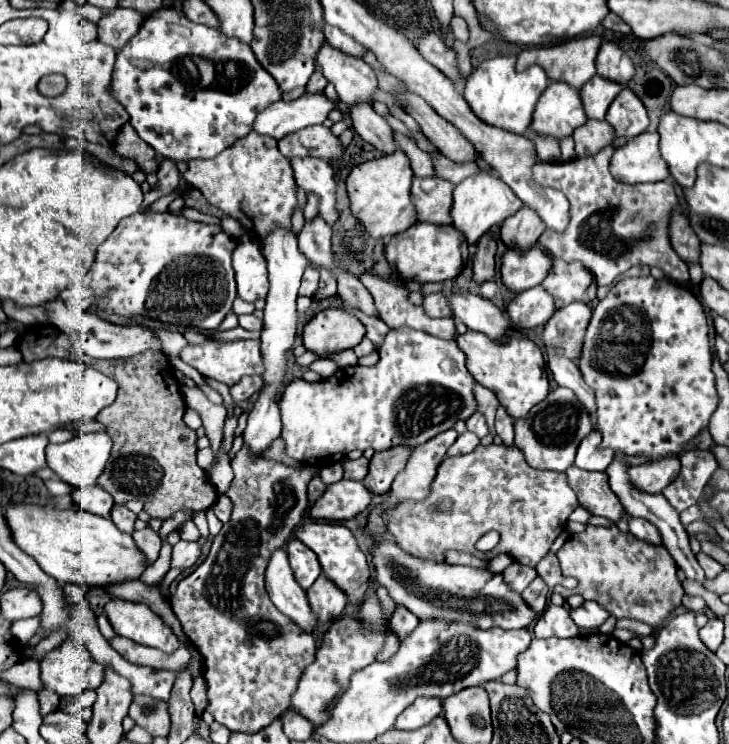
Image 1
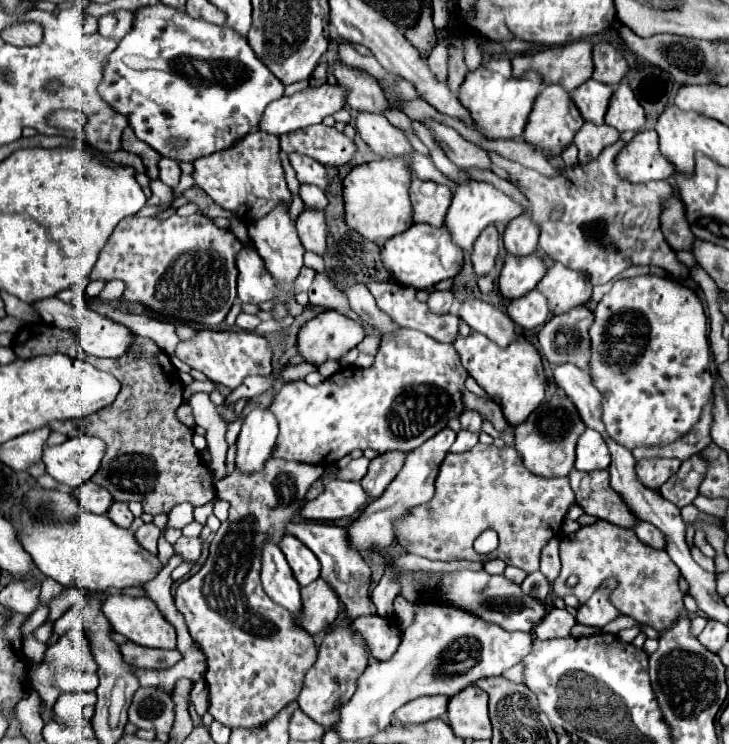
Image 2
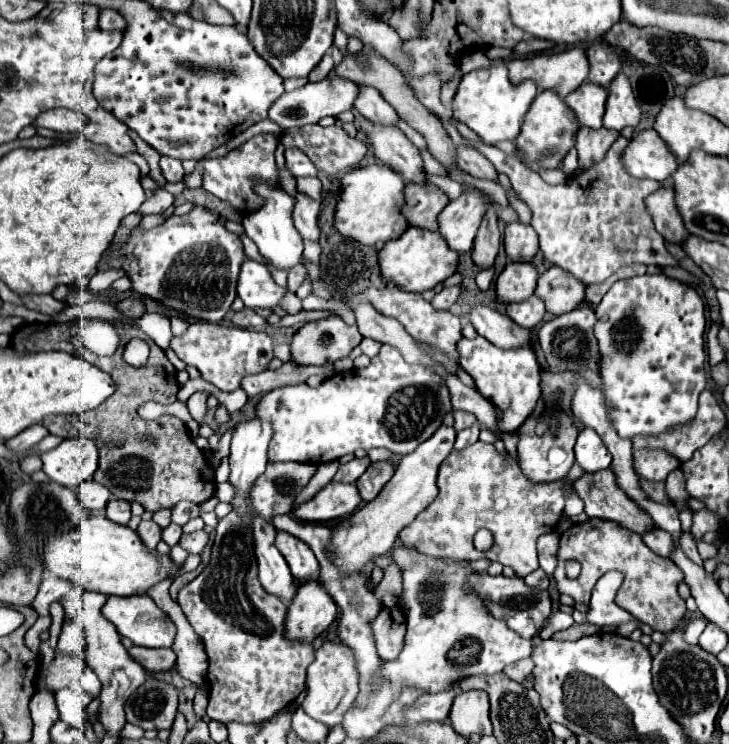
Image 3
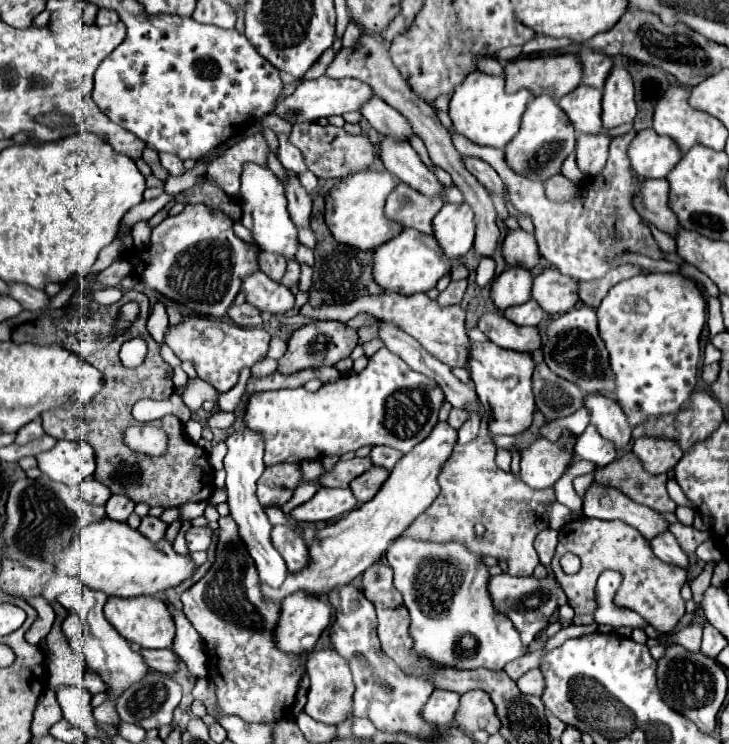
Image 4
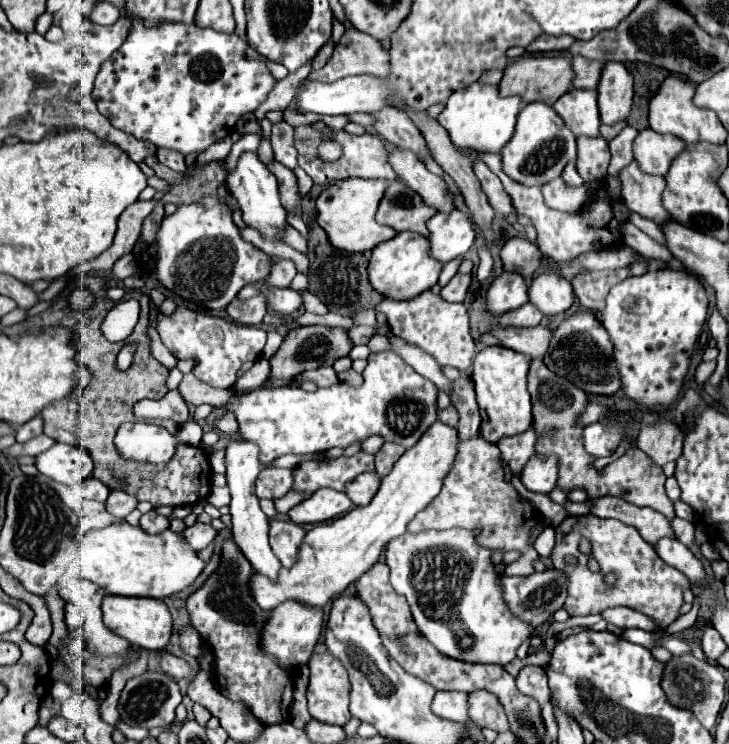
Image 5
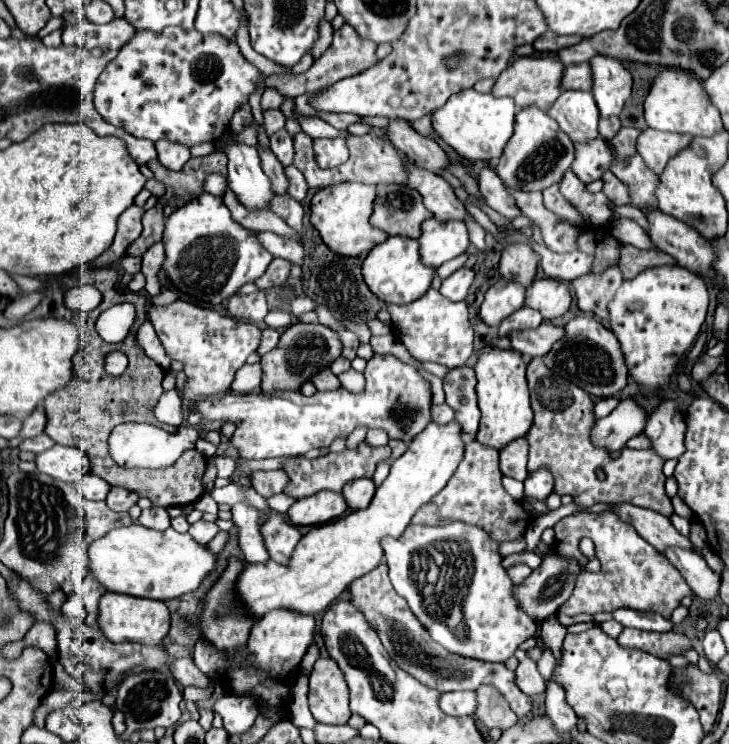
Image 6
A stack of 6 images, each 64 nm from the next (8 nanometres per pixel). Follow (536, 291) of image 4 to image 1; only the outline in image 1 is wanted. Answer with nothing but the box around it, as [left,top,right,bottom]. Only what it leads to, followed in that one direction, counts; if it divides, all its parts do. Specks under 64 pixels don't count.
[542,260,596,308]

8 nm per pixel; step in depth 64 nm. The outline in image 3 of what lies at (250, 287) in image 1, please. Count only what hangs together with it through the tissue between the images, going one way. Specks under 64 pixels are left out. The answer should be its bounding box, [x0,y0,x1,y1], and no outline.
[238,260,286,308]

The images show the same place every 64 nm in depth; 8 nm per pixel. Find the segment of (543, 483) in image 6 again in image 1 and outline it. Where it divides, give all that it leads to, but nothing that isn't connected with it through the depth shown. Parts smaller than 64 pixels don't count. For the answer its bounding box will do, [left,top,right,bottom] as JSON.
[514,388,592,472]

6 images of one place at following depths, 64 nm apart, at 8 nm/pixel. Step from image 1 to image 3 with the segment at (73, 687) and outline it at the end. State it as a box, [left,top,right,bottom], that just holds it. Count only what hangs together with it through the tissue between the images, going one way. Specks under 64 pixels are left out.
[56,620,100,696]

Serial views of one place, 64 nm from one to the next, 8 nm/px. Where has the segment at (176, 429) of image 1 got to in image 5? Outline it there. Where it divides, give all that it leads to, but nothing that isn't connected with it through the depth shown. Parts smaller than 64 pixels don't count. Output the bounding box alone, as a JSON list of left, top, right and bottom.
[42,276,212,508]

